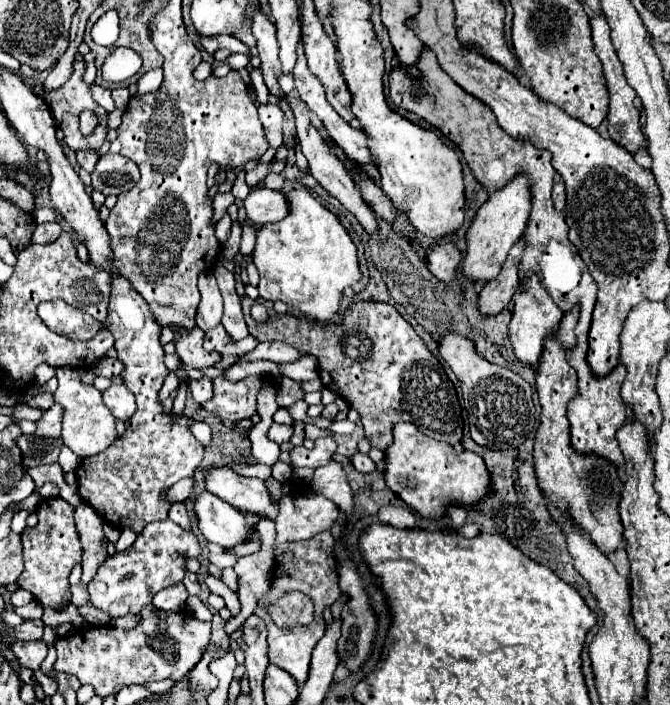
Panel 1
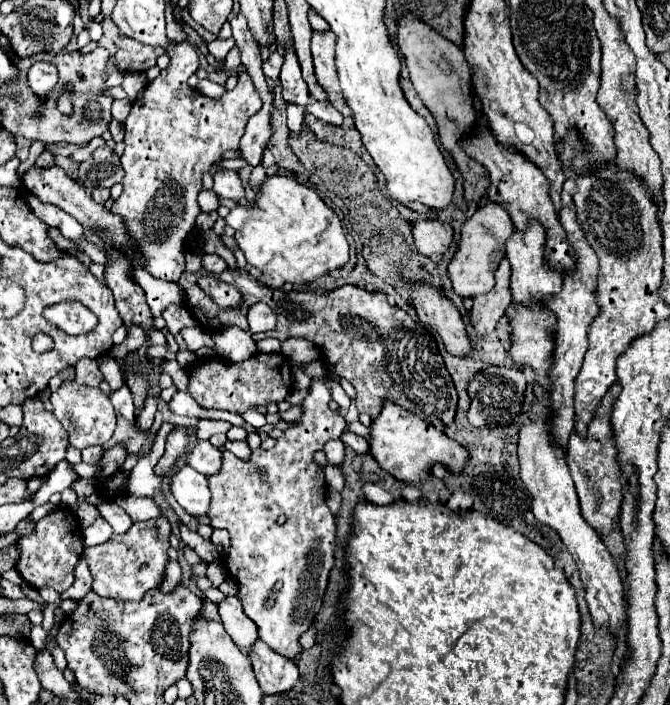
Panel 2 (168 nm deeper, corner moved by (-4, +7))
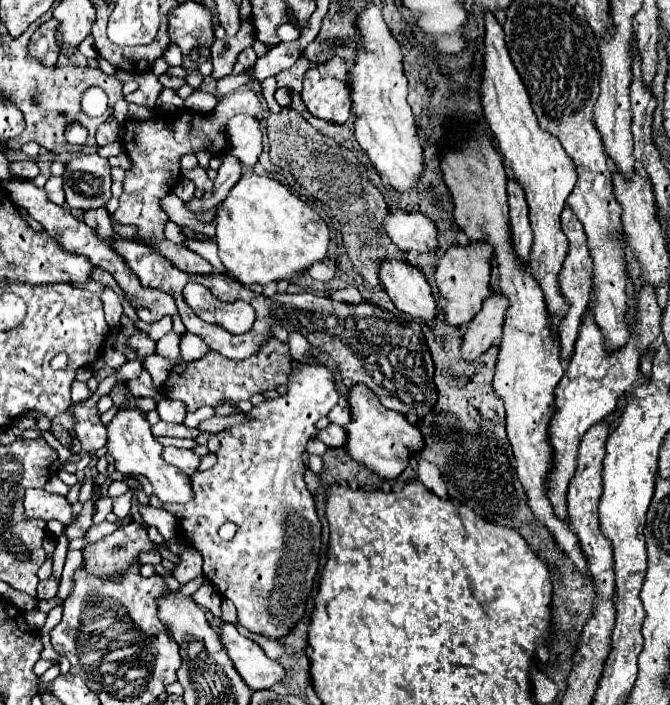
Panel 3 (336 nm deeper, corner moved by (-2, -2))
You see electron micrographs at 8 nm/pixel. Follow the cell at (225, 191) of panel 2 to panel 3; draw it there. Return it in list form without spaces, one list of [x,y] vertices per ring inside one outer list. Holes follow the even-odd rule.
[[[195,167],[195,169],[191,169],[191,171],[181,169],[181,177],[191,179],[191,181],[195,183],[195,187],[199,187],[199,189],[203,189],[203,191],[207,191],[207,189],[213,187],[213,181],[207,177],[205,169],[201,169],[201,167]]]

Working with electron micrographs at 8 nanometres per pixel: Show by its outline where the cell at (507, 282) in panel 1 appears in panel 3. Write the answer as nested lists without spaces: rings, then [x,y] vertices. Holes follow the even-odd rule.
[[[489,295],[483,303],[483,309],[473,317],[469,323],[463,343],[461,343],[461,359],[463,361],[475,361],[479,355],[483,355],[495,339],[501,337],[501,325],[503,325],[503,309],[507,309],[507,299],[499,295]]]

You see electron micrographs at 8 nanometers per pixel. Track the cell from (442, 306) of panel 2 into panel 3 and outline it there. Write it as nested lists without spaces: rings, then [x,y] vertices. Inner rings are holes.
[[[383,259],[379,263],[379,281],[383,283],[393,305],[411,315],[427,321],[429,325],[435,319],[437,307],[431,295],[431,287],[425,281],[421,269],[407,261],[399,259]]]

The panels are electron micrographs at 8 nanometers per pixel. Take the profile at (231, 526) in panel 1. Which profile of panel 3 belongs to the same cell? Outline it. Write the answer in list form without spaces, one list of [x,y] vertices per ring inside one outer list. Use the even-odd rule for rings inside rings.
[[[121,409],[107,425],[107,433],[109,433],[107,449],[109,449],[109,455],[113,457],[119,473],[147,477],[153,485],[153,493],[161,499],[161,503],[187,503],[187,501],[191,501],[189,475],[181,473],[179,469],[167,465],[161,459],[163,447],[151,435],[151,425],[147,423],[147,419],[141,413],[137,413],[135,409]]]

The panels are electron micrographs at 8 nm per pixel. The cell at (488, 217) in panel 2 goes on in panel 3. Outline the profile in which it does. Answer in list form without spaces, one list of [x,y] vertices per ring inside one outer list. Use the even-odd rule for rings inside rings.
[[[483,243],[467,245],[467,247],[453,245],[447,249],[447,253],[437,261],[437,269],[435,269],[435,283],[439,287],[439,295],[447,299],[445,323],[453,327],[463,327],[481,311],[485,297],[491,295],[489,275],[491,275],[491,247],[489,245],[483,245]]]

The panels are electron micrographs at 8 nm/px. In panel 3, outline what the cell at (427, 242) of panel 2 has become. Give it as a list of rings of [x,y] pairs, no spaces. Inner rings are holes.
[[[391,209],[383,217],[383,229],[401,251],[425,253],[437,247],[437,227],[421,213]]]

